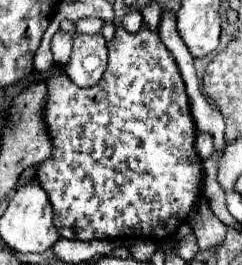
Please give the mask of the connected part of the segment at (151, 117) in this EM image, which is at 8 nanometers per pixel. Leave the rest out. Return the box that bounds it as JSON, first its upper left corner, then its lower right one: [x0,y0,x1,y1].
[36,25,202,241]

